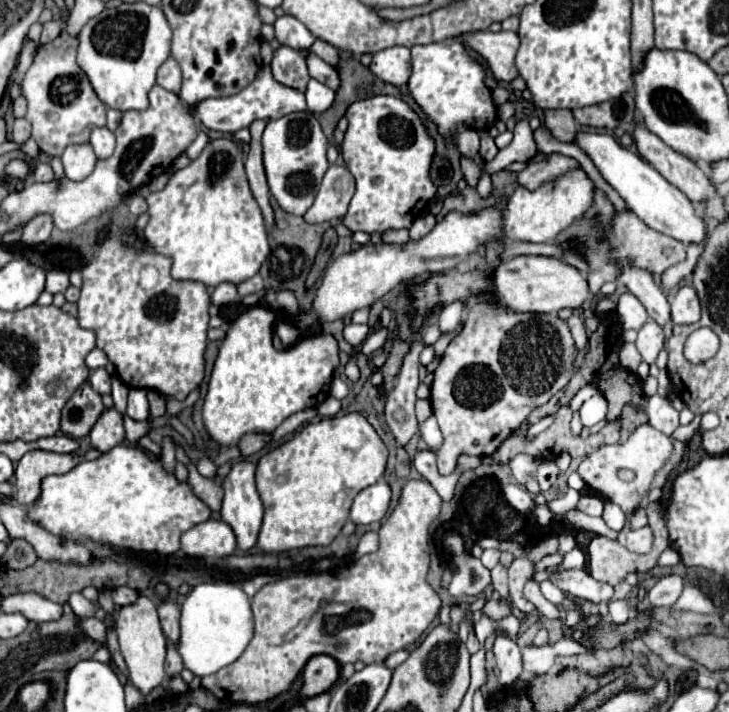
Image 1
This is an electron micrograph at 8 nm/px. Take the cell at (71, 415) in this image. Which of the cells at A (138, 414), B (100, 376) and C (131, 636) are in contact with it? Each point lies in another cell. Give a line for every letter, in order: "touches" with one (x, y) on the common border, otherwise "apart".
A: apart
B: touches (94, 389)
C: apart

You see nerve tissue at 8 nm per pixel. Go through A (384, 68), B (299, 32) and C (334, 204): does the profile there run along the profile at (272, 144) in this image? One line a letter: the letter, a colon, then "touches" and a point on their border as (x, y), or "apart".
A: apart
B: apart
C: touches (318, 190)

